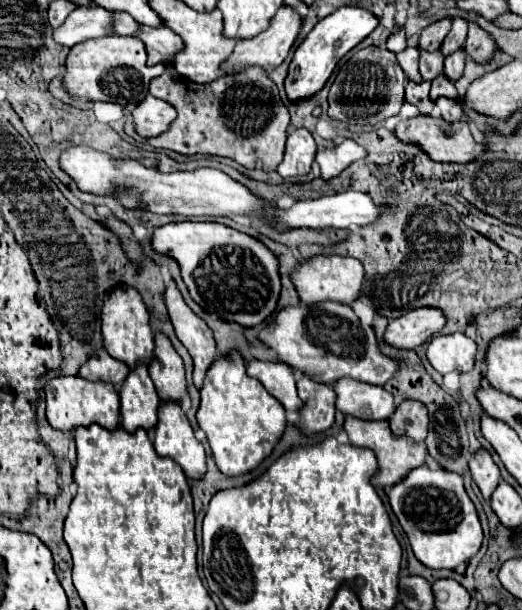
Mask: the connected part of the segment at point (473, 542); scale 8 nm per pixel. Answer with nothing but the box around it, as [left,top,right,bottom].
[388,465,484,569]

